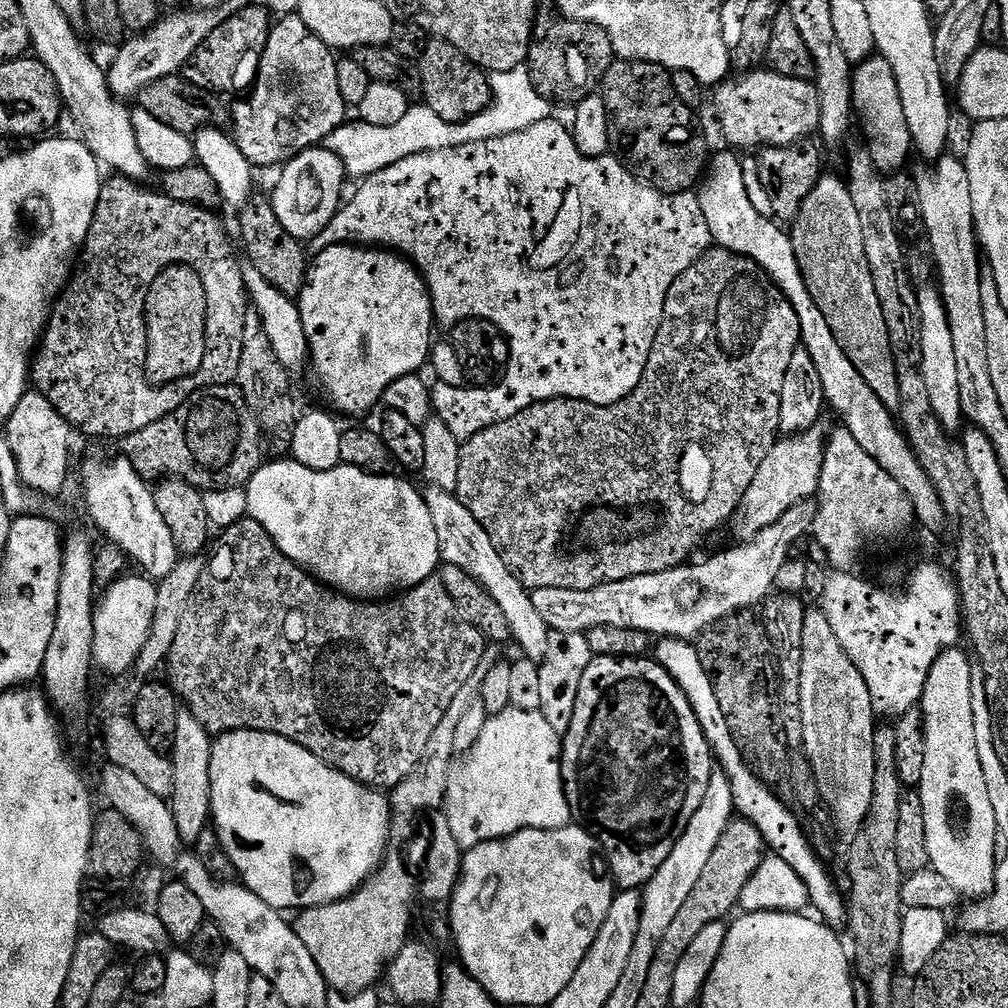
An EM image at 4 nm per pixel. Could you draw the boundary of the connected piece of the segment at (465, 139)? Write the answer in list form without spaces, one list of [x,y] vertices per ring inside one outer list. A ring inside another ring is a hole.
[[[521,66],[505,72],[493,72],[490,76],[492,95],[494,97],[486,110],[482,110],[469,120],[459,124],[450,122],[427,106],[409,107],[406,118],[395,126],[370,126],[363,122],[345,122],[339,132],[329,136],[326,144],[344,163],[349,177],[363,178],[373,176],[378,170],[386,170],[386,166],[394,166],[394,162],[402,162],[402,158],[410,158],[414,154],[433,152],[443,148],[466,146],[470,142],[486,142],[490,138],[498,138],[506,134],[514,134],[518,130],[526,130],[526,126],[534,126],[534,122],[542,122],[553,115],[553,105],[536,89],[532,81],[531,71]]]

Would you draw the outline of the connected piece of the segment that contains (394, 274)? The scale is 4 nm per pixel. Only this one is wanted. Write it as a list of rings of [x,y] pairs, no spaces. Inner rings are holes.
[[[349,242],[347,244],[332,244],[326,250],[315,253],[308,270],[308,278],[304,282],[304,289],[298,297],[298,307],[304,328],[307,330],[310,364],[316,367],[316,376],[320,379],[321,386],[328,391],[328,396],[332,399],[333,406],[331,405],[331,407],[333,409],[341,408],[342,411],[349,412],[352,416],[358,415],[359,412],[367,414],[373,411],[383,401],[386,390],[393,382],[403,376],[417,375],[420,368],[430,360],[434,347],[434,339],[432,340],[432,324],[434,325],[432,291],[428,289],[428,281],[425,280],[423,272],[412,263],[411,259],[405,258],[395,251],[381,250],[376,246],[361,246],[355,242]]]

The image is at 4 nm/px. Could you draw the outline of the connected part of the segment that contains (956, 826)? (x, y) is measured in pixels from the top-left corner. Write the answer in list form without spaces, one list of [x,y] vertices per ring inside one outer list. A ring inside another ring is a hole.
[[[945,648],[926,679],[922,701],[926,767],[922,770],[918,795],[926,814],[929,865],[944,878],[950,878],[963,897],[983,898],[991,892],[996,877],[998,825],[986,774],[982,770],[982,758],[978,756],[972,697],[974,660],[961,648]]]

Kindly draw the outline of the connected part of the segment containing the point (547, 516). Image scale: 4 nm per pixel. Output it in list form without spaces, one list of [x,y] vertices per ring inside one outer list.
[[[713,247],[695,260],[670,286],[664,320],[656,335],[644,376],[626,398],[610,406],[598,406],[585,400],[543,400],[530,406],[506,422],[498,422],[460,445],[458,486],[455,495],[468,507],[470,514],[490,534],[496,548],[520,583],[529,590],[561,588],[562,590],[590,590],[610,582],[634,578],[642,574],[658,574],[679,568],[688,556],[715,528],[737,515],[758,466],[775,446],[780,431],[780,395],[786,382],[786,370],[801,347],[800,319],[794,306],[773,283],[771,277],[750,256],[732,252],[728,248]]]

